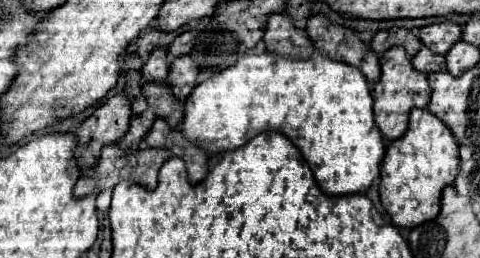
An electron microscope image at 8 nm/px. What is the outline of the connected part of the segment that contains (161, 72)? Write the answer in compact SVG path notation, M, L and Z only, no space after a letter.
M158 47L152 51L150 59L146 61L146 65L142 67L142 75L146 81L168 81L168 71L170 71L170 61L166 55L164 47Z

